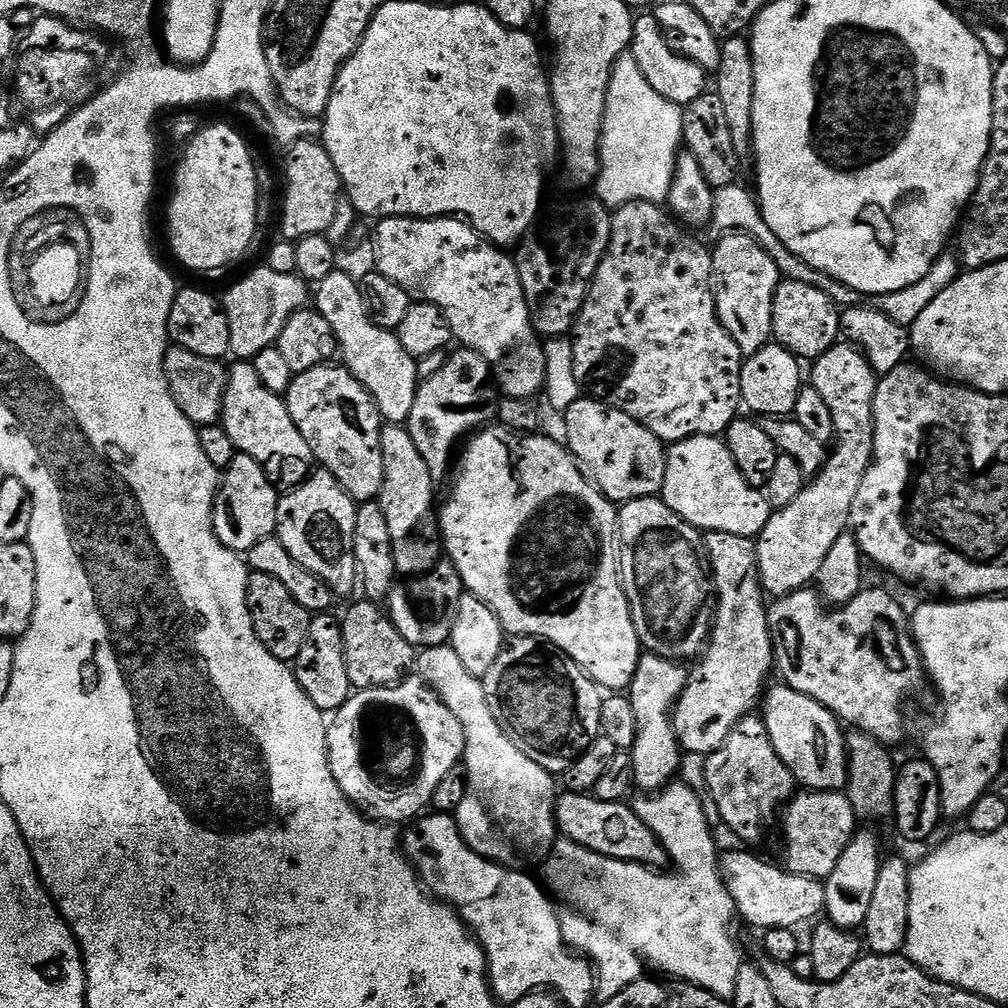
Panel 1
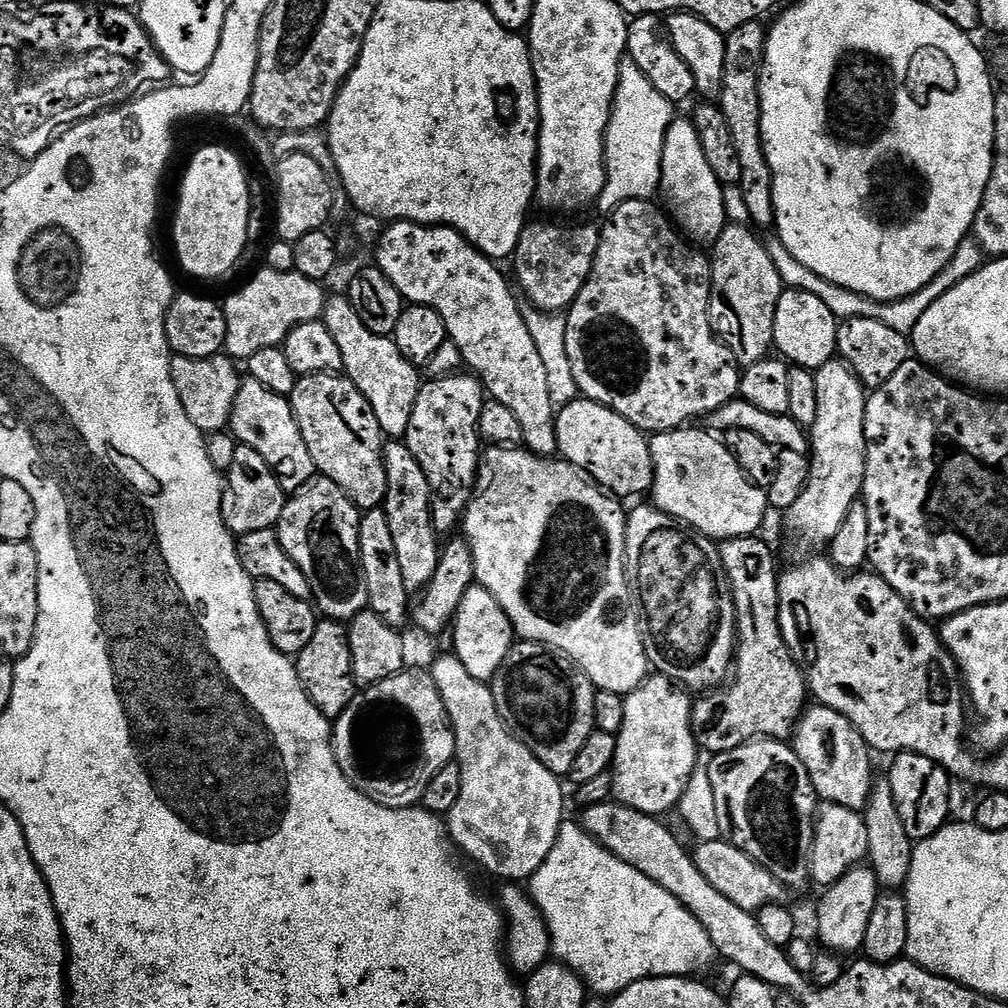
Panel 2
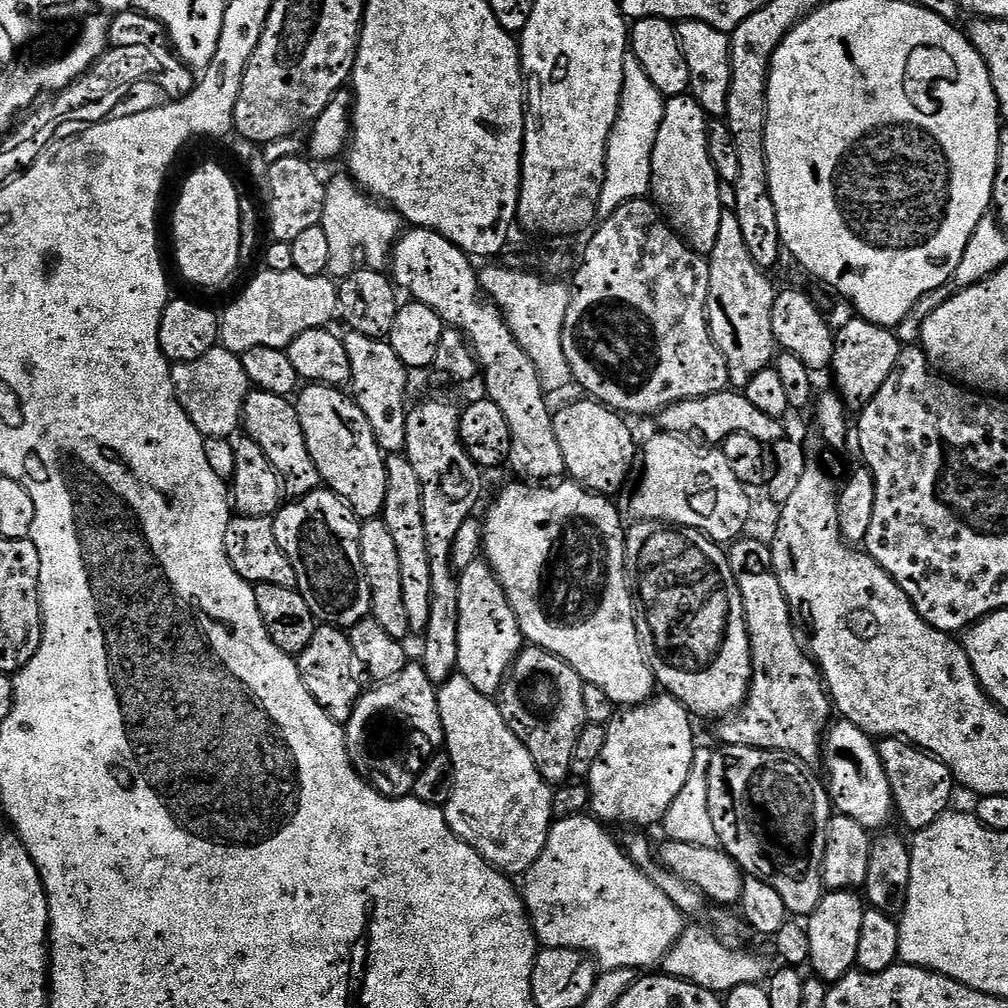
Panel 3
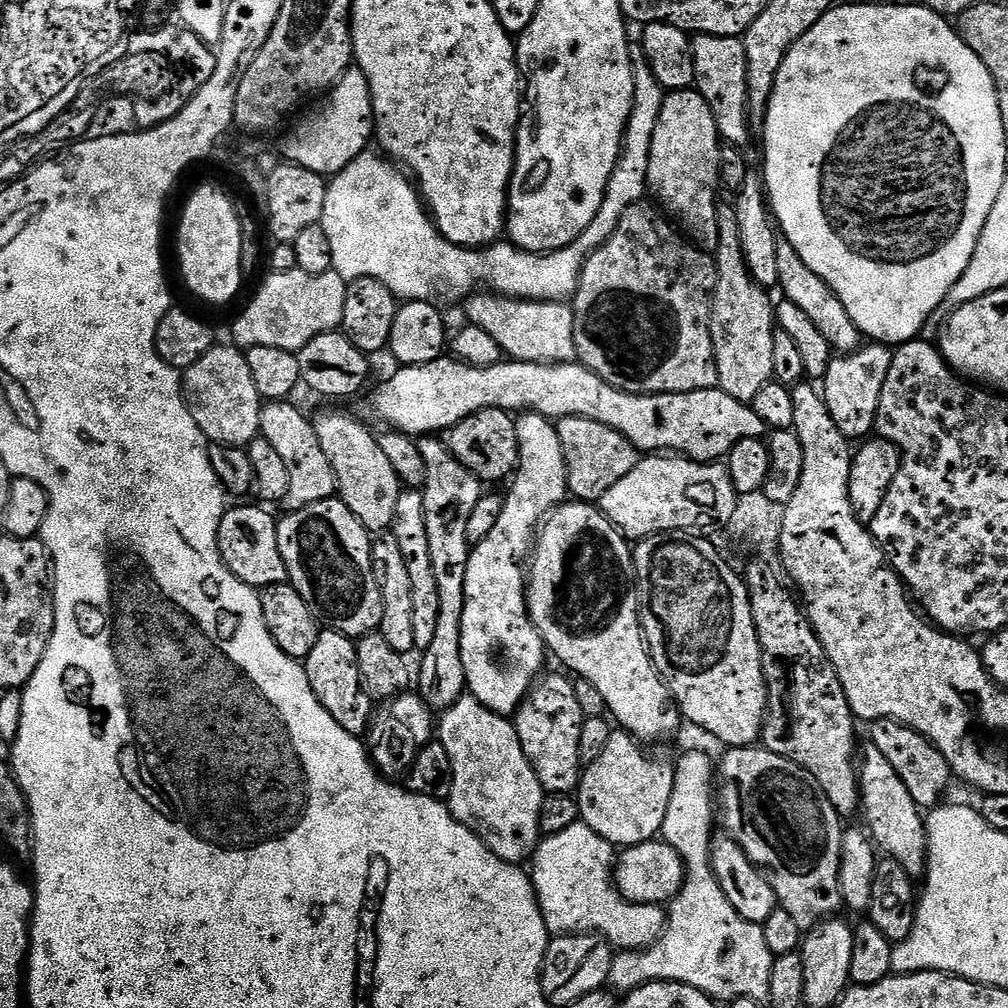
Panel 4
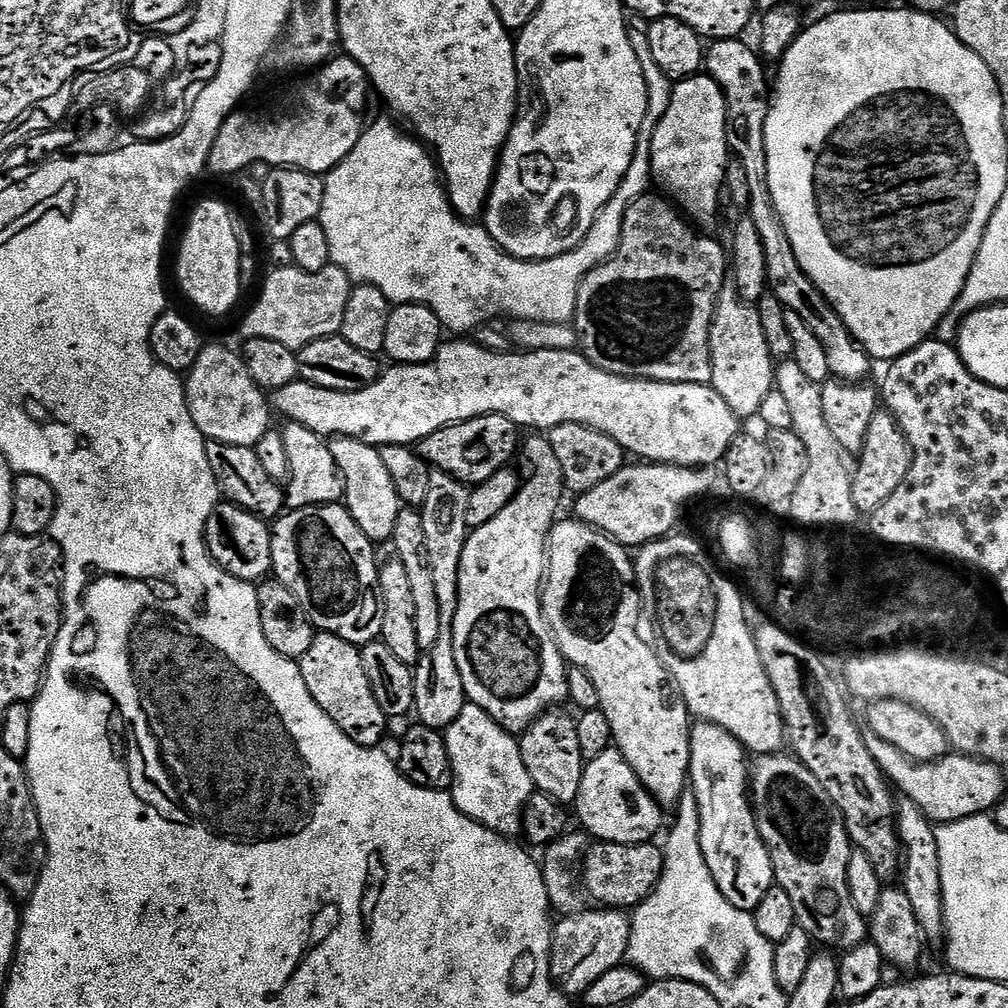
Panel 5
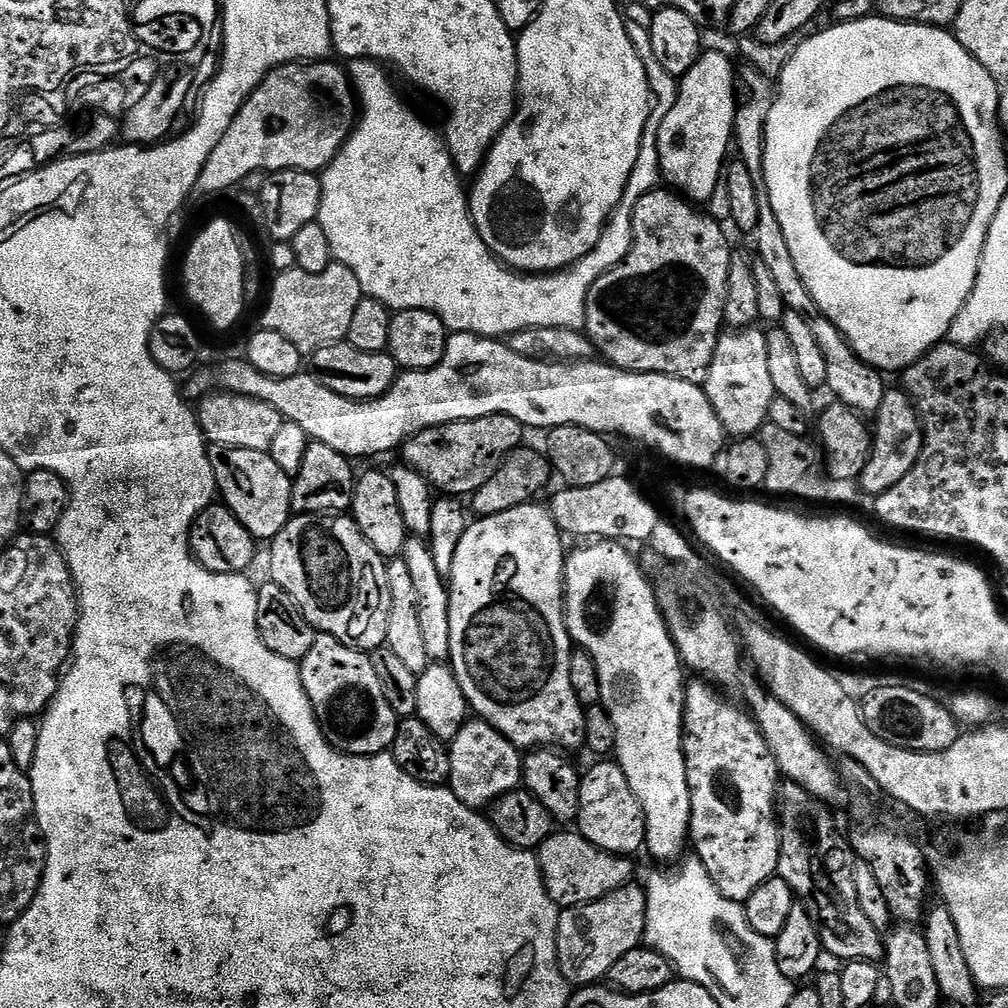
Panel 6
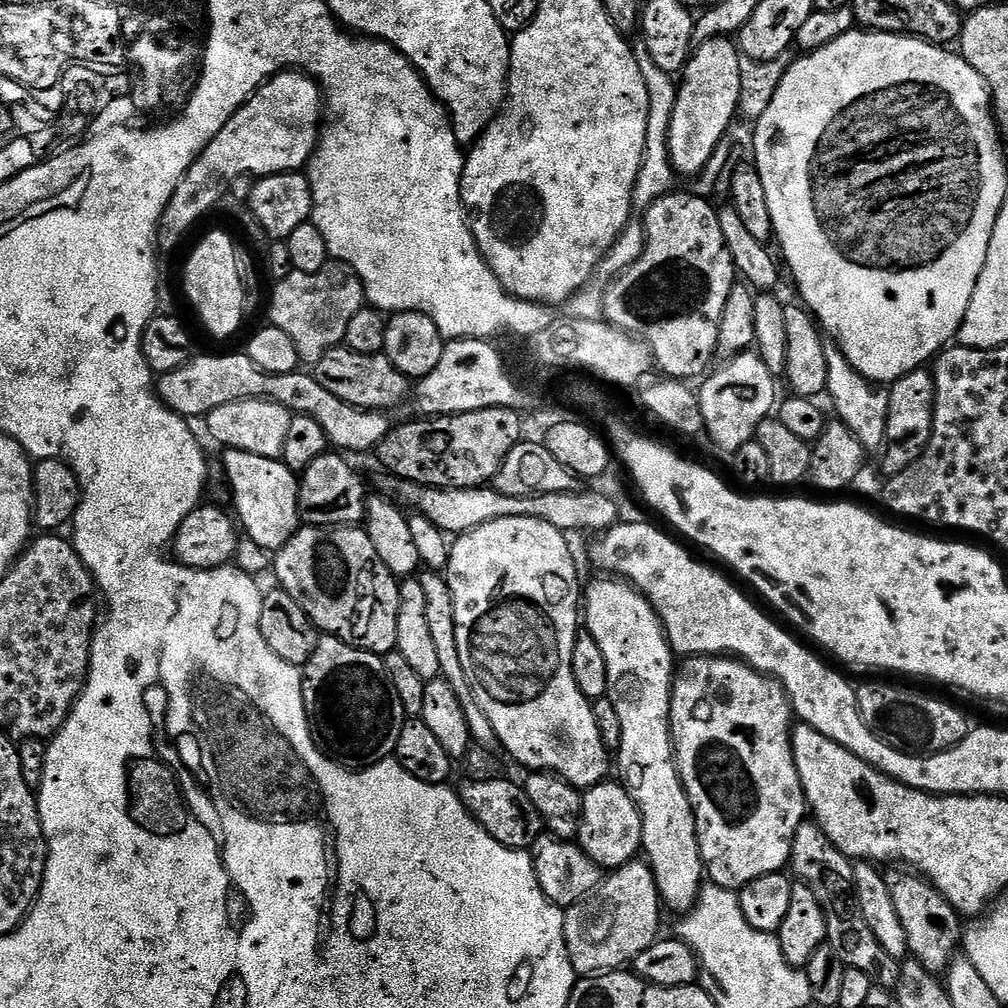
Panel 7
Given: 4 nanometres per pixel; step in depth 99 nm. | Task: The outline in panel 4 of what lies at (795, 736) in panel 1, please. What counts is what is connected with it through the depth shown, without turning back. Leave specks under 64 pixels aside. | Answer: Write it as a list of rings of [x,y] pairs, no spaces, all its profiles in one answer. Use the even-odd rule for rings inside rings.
[[[871,742],[863,745],[862,755],[858,760],[860,778],[860,806],[862,817],[868,825],[866,831],[872,837],[872,843],[887,859],[898,862],[902,870],[913,878],[923,877],[928,867],[928,835],[926,834],[925,813],[910,798],[910,790],[902,786],[902,778],[882,758],[882,750],[878,750]]]

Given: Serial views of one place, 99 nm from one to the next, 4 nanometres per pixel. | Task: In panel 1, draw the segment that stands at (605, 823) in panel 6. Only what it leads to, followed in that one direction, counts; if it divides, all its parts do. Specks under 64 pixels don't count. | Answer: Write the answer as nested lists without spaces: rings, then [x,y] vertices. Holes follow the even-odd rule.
[[[641,655],[636,676],[630,685],[636,719],[636,741],[630,751],[636,779],[635,787],[644,792],[652,792],[648,794],[667,789],[681,771],[682,749],[672,725],[672,710],[680,699],[685,683],[686,668],[683,663],[667,660],[664,656]]]

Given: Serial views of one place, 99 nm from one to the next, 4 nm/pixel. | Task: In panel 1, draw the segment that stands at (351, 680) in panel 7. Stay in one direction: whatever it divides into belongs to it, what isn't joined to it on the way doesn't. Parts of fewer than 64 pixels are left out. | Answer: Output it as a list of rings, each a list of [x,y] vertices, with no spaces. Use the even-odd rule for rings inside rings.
[[[332,614],[313,615],[306,643],[302,650],[298,650],[298,658],[294,661],[294,671],[306,698],[310,698],[320,712],[334,714],[350,699],[354,689],[346,671],[346,650],[342,646],[342,626],[337,617],[332,617]]]

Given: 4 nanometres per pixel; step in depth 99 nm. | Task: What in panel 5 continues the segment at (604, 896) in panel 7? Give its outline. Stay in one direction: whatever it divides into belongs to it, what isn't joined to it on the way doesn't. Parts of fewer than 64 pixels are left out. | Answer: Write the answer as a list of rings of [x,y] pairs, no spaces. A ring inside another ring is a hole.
[[[590,908],[561,915],[552,930],[552,978],[569,998],[579,997],[587,988],[594,986],[606,970],[614,970],[625,963],[628,954],[632,933],[629,913],[619,908]]]

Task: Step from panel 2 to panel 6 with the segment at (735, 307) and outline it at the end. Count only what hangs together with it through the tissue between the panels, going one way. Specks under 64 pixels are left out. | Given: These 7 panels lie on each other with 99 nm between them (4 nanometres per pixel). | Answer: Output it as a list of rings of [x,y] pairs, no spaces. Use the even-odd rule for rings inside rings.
[[[753,326],[725,331],[702,381],[704,393],[710,398],[710,406],[714,406],[714,414],[718,414],[718,422],[722,422],[725,433],[732,438],[756,436],[762,425],[768,423],[770,402],[777,395],[766,366],[768,338],[758,329]]]

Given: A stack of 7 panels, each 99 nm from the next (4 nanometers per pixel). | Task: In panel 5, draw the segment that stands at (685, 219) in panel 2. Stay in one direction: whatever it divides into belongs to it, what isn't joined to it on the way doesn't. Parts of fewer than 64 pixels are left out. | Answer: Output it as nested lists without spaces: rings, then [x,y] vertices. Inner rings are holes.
[[[697,74],[675,81],[666,114],[662,114],[652,135],[652,178],[657,185],[664,184],[663,195],[671,198],[675,207],[697,229],[712,230],[716,224],[716,215],[720,212],[720,196],[722,200],[722,193],[726,188],[724,175],[729,159],[724,95],[714,78]]]

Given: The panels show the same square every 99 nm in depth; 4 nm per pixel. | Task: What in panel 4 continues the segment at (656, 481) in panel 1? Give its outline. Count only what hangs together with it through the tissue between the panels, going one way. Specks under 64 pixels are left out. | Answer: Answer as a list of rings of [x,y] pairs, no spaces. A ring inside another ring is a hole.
[[[566,416],[556,424],[558,430],[558,442],[562,442],[562,454],[566,462],[566,474],[568,475],[569,493],[580,502],[598,502],[614,482],[622,482],[630,470],[634,470],[638,459],[638,449],[629,442],[618,430],[606,426],[602,422],[594,422],[590,418],[581,416]]]

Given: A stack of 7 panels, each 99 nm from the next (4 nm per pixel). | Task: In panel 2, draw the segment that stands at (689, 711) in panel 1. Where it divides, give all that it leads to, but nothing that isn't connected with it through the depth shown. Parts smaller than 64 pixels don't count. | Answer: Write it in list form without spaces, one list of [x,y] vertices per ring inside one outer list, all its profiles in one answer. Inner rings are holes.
[[[739,536],[736,540],[723,541],[719,550],[734,598],[736,654],[734,671],[727,687],[701,695],[704,697],[697,699],[692,706],[692,733],[696,746],[708,754],[734,750],[751,740],[761,738],[787,741],[795,733],[796,724],[806,711],[806,705],[809,703],[807,700],[810,700],[804,670],[790,654],[780,633],[780,581],[775,554],[756,536]]]

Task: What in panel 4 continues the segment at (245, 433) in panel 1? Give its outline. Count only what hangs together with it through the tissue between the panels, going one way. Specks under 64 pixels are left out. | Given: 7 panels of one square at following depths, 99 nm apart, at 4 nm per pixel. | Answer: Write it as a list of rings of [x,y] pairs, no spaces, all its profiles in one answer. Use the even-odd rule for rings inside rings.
[[[268,402],[260,409],[260,435],[274,446],[274,451],[286,465],[286,474],[290,474],[290,490],[282,502],[288,512],[297,512],[314,502],[331,500],[337,495],[336,475],[322,454],[322,445],[318,442],[315,423],[307,420],[292,402]]]

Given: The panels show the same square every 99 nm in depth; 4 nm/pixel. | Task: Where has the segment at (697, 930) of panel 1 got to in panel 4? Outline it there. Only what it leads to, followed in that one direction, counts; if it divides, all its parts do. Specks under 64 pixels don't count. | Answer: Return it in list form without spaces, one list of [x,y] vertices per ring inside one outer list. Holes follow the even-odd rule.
[[[583,822],[566,826],[562,834],[544,836],[536,845],[530,861],[530,875],[538,898],[538,906],[542,910],[542,918],[549,933],[595,932],[597,936],[604,937],[613,949],[639,950],[651,946],[664,930],[666,912],[661,905],[635,904],[622,898],[614,883],[614,845],[606,842],[606,838],[594,834],[594,830],[590,830],[590,826],[586,826]]]

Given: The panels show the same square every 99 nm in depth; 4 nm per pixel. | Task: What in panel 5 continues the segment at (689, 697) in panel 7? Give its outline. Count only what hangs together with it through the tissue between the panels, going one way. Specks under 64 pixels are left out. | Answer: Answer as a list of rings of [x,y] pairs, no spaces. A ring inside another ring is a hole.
[[[696,722],[691,725],[692,757],[688,766],[690,788],[698,802],[702,858],[722,890],[722,898],[738,910],[755,913],[766,890],[776,884],[768,847],[756,825],[750,799],[750,764],[744,761],[746,749],[722,726]]]

